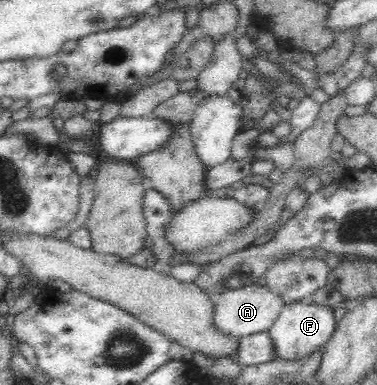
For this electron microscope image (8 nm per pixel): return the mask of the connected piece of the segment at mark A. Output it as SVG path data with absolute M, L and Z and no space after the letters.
M255 284L245 285L224 293L212 296L215 311L213 313L213 324L225 332L237 337L243 337L268 329L275 323L281 313L283 301L279 296L273 294L267 286L261 287Z

